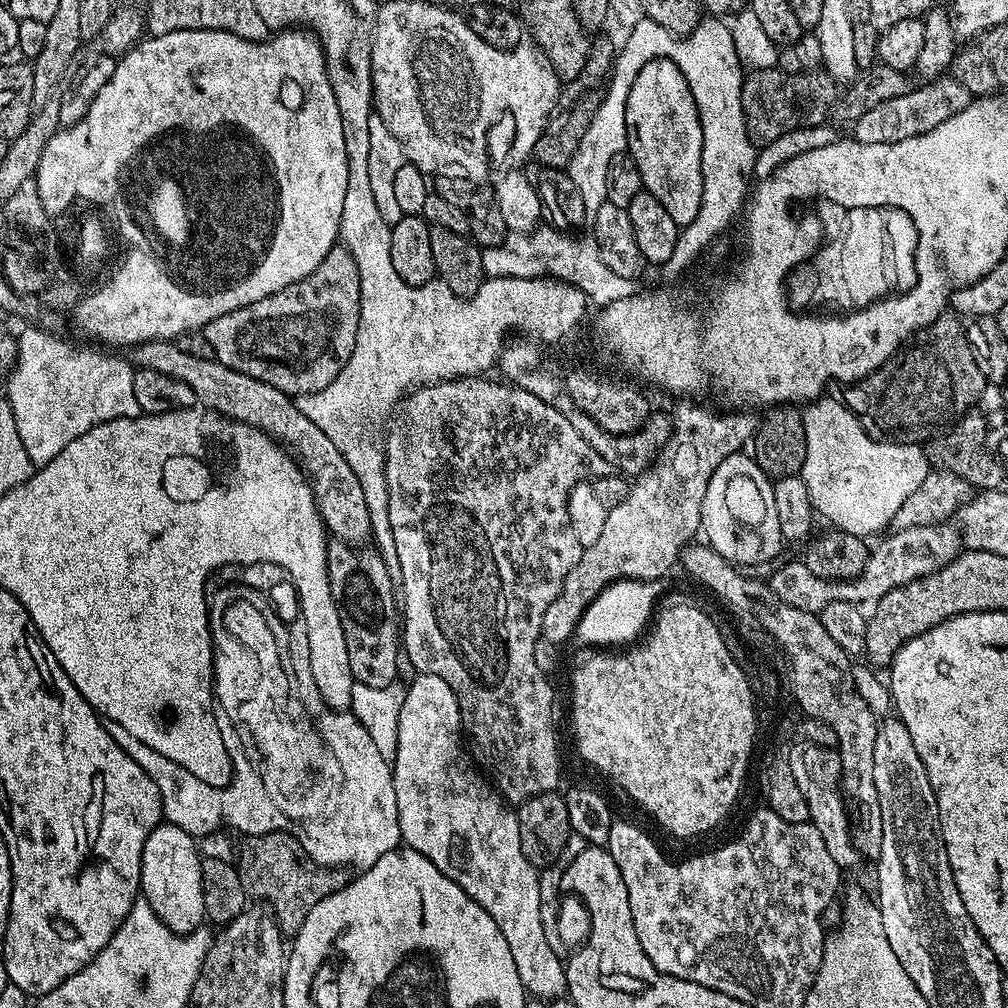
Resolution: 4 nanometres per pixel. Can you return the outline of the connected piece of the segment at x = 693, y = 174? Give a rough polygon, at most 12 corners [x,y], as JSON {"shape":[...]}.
{"shape":[[672,60],[626,98],[627,155],[676,224],[704,207],[702,122]]}

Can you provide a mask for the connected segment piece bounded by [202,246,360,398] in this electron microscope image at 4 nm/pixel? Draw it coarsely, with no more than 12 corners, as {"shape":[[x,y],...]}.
{"shape":[[347,248],[202,329],[287,396],[326,390],[358,338]]}

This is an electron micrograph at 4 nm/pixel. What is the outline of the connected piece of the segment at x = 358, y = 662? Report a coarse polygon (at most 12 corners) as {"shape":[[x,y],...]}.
{"shape":[[328,545],[353,681],[397,683],[398,585],[380,553]]}

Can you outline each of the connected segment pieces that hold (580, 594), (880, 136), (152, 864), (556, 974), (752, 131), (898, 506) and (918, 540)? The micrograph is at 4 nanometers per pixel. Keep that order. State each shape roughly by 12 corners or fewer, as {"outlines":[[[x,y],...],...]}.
{"outlines":[[[696,402],[609,508],[550,602],[564,646],[618,580],[659,580],[701,531],[718,466],[753,439],[744,410]],[[936,78],[854,121],[858,142],[902,142],[954,118],[970,94]],[[162,822],[146,838],[142,898],[175,933],[206,920],[197,839]],[[407,685],[400,839],[498,922],[529,997],[568,986],[516,812],[454,690]],[[823,70],[749,71],[742,86],[757,145],[825,123],[838,85]],[[843,399],[803,409],[810,502],[833,529],[883,533],[930,465]],[[948,524],[897,529],[853,580],[777,567],[767,586],[819,614],[830,602],[867,606],[955,559]]]}

